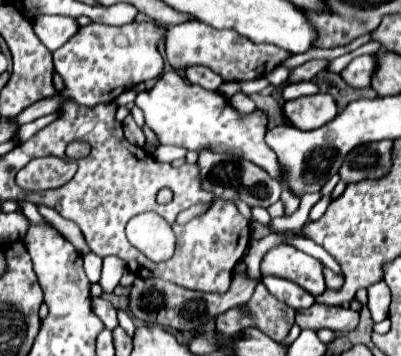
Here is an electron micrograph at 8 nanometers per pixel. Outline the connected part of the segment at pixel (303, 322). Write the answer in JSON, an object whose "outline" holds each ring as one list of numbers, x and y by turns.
{"outline":[[313,304,307,310,299,310,295,322,301,328,329,328,333,332,351,332,359,324,359,312,343,306,327,306,327,304]]}

